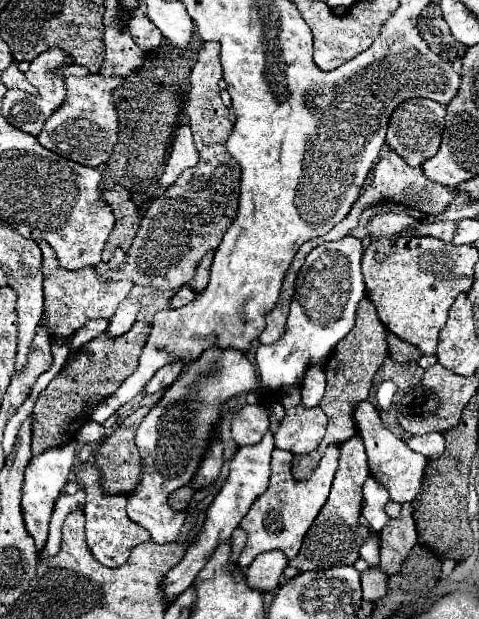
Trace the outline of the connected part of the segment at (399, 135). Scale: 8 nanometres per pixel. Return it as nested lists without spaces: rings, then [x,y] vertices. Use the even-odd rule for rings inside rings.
[[[407,99],[389,117],[387,145],[397,151],[409,165],[423,165],[427,157],[435,155],[443,135],[445,107],[431,99]]]

